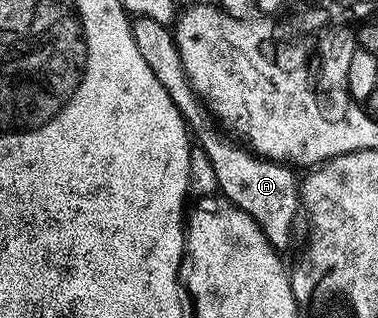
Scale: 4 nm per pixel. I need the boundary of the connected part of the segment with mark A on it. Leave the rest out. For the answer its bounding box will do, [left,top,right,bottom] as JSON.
[132,17,302,252]

